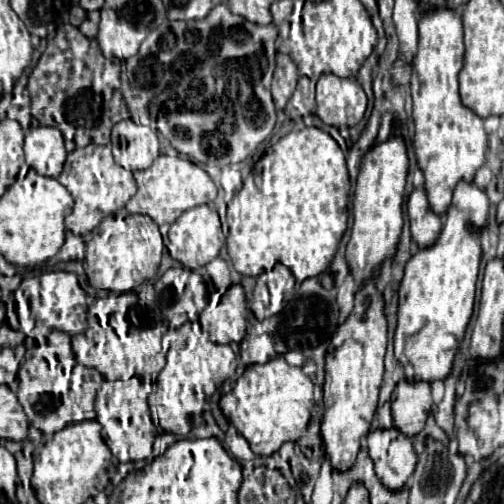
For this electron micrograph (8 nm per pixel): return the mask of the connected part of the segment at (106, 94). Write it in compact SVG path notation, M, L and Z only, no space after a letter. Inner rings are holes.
M62 25L46 47L28 77L28 91L32 99L32 117L36 117L40 125L58 127L68 141L68 151L72 151L76 129L88 129L92 143L108 145L112 127L130 117L120 93L120 61L106 59L96 39L84 37L72 25Z

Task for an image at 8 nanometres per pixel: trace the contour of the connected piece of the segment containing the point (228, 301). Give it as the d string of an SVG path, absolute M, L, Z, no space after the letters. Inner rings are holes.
M240 284L229 287L222 296L216 312L205 320L199 314L199 322L215 343L240 343L246 335L246 297Z

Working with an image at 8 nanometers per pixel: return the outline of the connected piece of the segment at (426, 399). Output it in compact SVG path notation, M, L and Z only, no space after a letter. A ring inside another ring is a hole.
M404 379L396 385L390 399L392 423L406 437L414 437L424 429L426 419L430 415L430 407L432 407L430 385L410 383Z

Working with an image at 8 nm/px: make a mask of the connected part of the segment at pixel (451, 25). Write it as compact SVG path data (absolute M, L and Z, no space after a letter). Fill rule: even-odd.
M434 9L434 11L422 11L420 15L420 21L418 21L418 33L420 33L420 41L418 41L418 53L414 57L414 71L412 71L412 119L414 119L414 153L416 153L416 159L418 159L418 167L420 171L424 173L424 189L414 189L412 195L408 197L408 217L410 217L410 231L412 231L412 241L420 247L420 249L426 249L428 245L434 245L436 237L440 235L440 227L442 227L442 219L440 215L444 215L450 207L450 201L452 201L452 191L456 187L458 181L474 181L474 175L476 171L484 165L484 155L486 155L486 149L488 149L488 135L484 131L484 121L474 113L470 111L468 107L462 105L460 101L460 95L458 95L458 73L462 69L462 61L464 61L464 33L462 33L462 21L458 19L456 11L450 11L450 9Z

